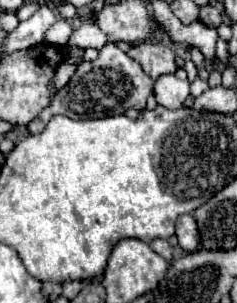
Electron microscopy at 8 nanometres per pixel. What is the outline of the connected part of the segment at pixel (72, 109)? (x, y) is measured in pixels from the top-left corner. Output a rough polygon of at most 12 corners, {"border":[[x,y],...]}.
{"border":[[116,45],[78,63],[50,107],[54,115],[102,119],[142,111],[154,81]]}

